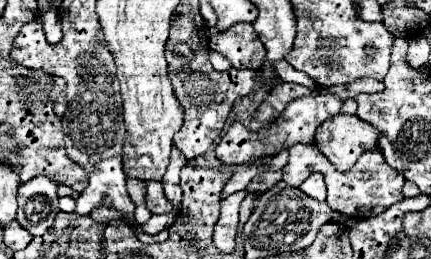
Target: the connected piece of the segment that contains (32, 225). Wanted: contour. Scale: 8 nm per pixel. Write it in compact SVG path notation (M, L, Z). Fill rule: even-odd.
M36 176L18 188L18 216L22 228L32 236L42 236L54 222L58 208L58 184L48 176Z

